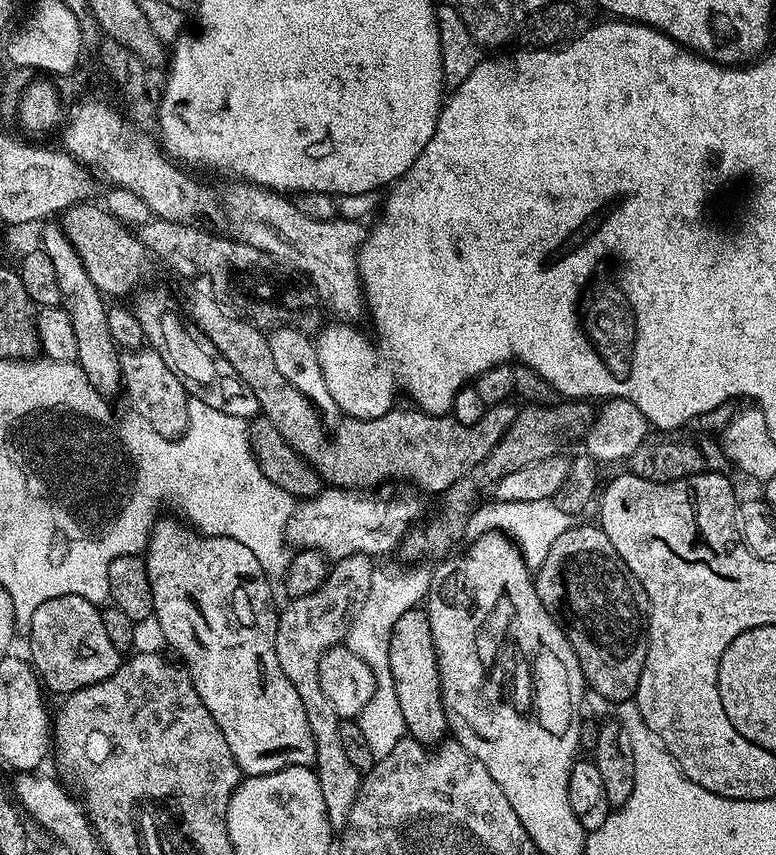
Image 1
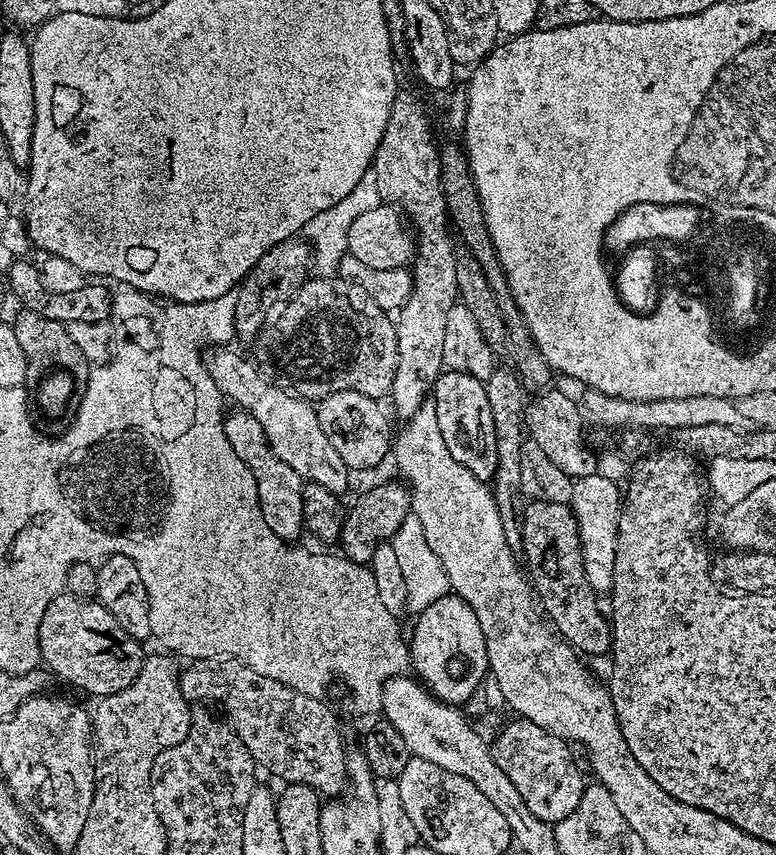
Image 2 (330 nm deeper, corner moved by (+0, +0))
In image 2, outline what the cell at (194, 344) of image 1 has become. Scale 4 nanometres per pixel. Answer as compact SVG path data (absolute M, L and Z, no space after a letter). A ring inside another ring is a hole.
M243 410L229 411L224 418L224 433L230 446L234 446L234 454L238 454L238 458L246 462L250 474L254 474L254 482L258 486L258 502L262 506L262 518L266 518L266 526L270 526L270 530L274 530L274 534L286 542L299 541L296 539L300 532L305 531L302 508L305 480L294 474L294 470L290 470L290 466L286 466L286 462L274 454L262 426L258 426L258 418L250 413Z

